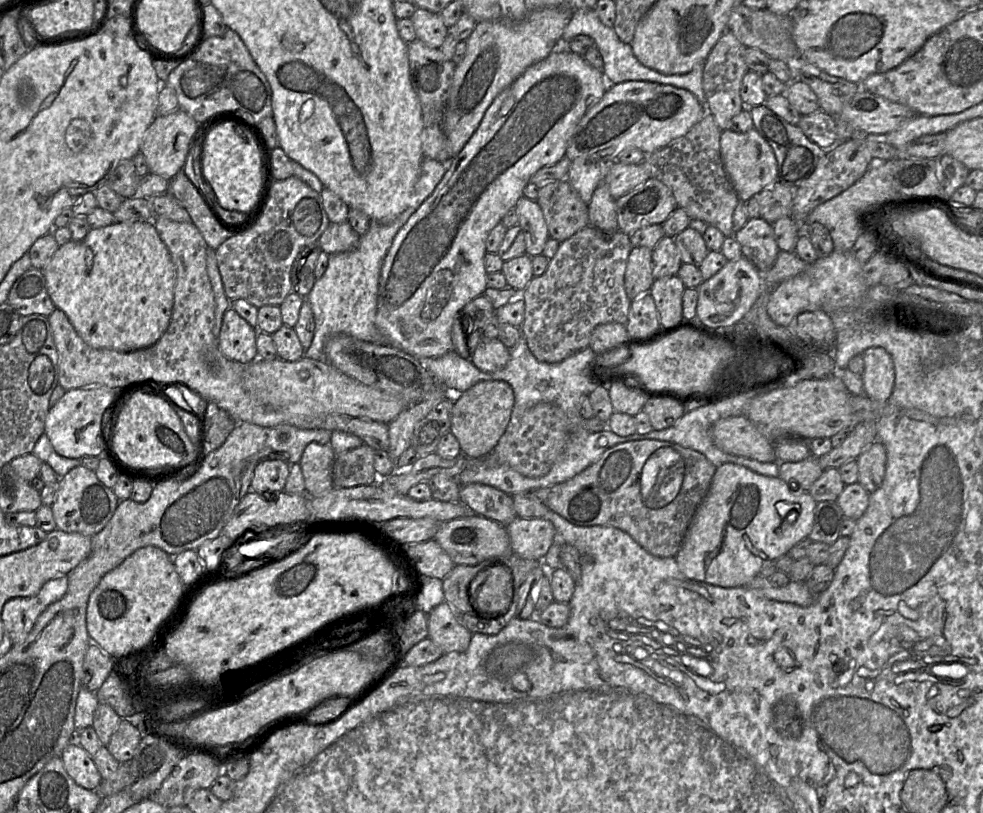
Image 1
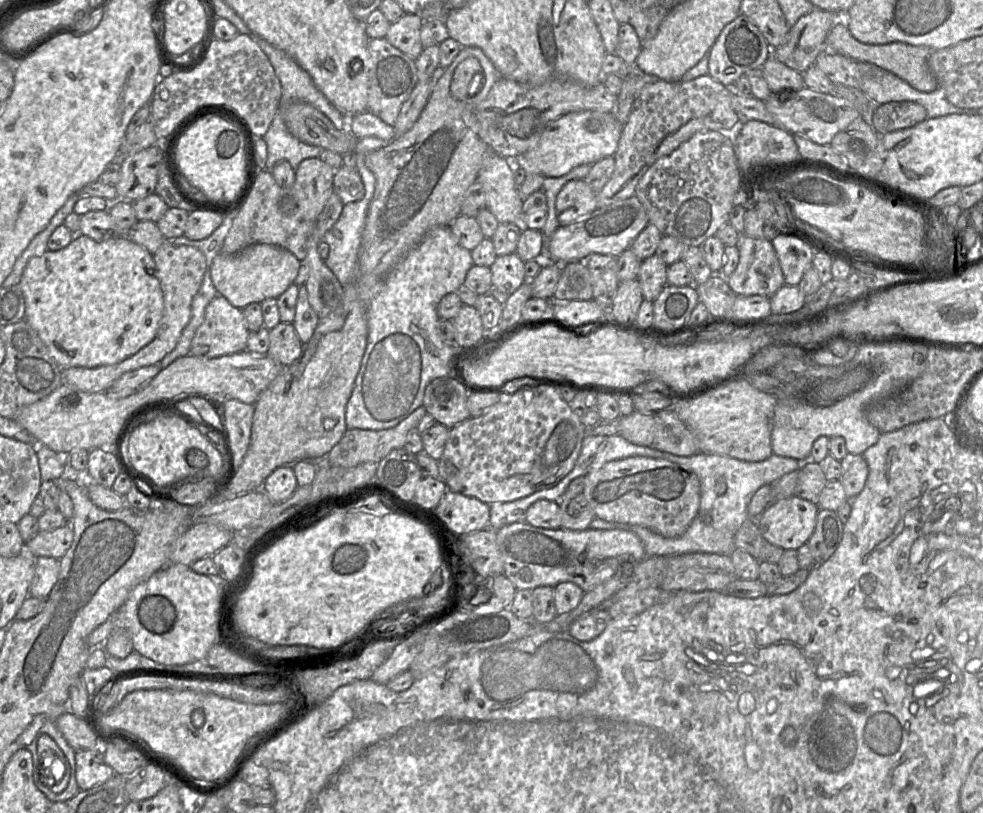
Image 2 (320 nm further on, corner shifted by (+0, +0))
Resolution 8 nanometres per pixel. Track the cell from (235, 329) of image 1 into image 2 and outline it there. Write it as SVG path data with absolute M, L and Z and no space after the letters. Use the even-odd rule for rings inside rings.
M217 294L205 309L204 320L191 341L189 355L217 358L245 351L248 335L243 311Z

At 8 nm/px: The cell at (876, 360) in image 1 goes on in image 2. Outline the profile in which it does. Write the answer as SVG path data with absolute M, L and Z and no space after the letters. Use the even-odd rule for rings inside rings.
M873 338L865 340L858 347L853 358L838 366L811 366L802 376L785 384L786 397L777 399L771 428L771 447L775 455L789 457L801 463L810 460L810 451L814 441L821 437L840 436L845 440L847 452L862 455L874 445L880 431L866 418L866 408L879 399L885 399L906 388L926 367L928 347L925 344L895 338Z

